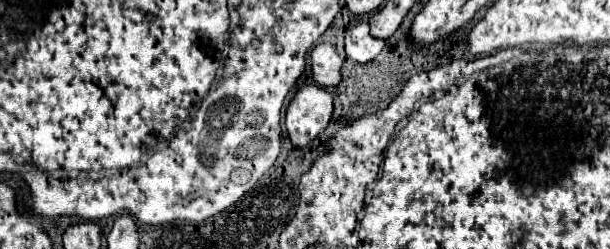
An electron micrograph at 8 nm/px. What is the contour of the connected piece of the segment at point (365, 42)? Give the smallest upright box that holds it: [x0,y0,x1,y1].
[345,23,385,65]

